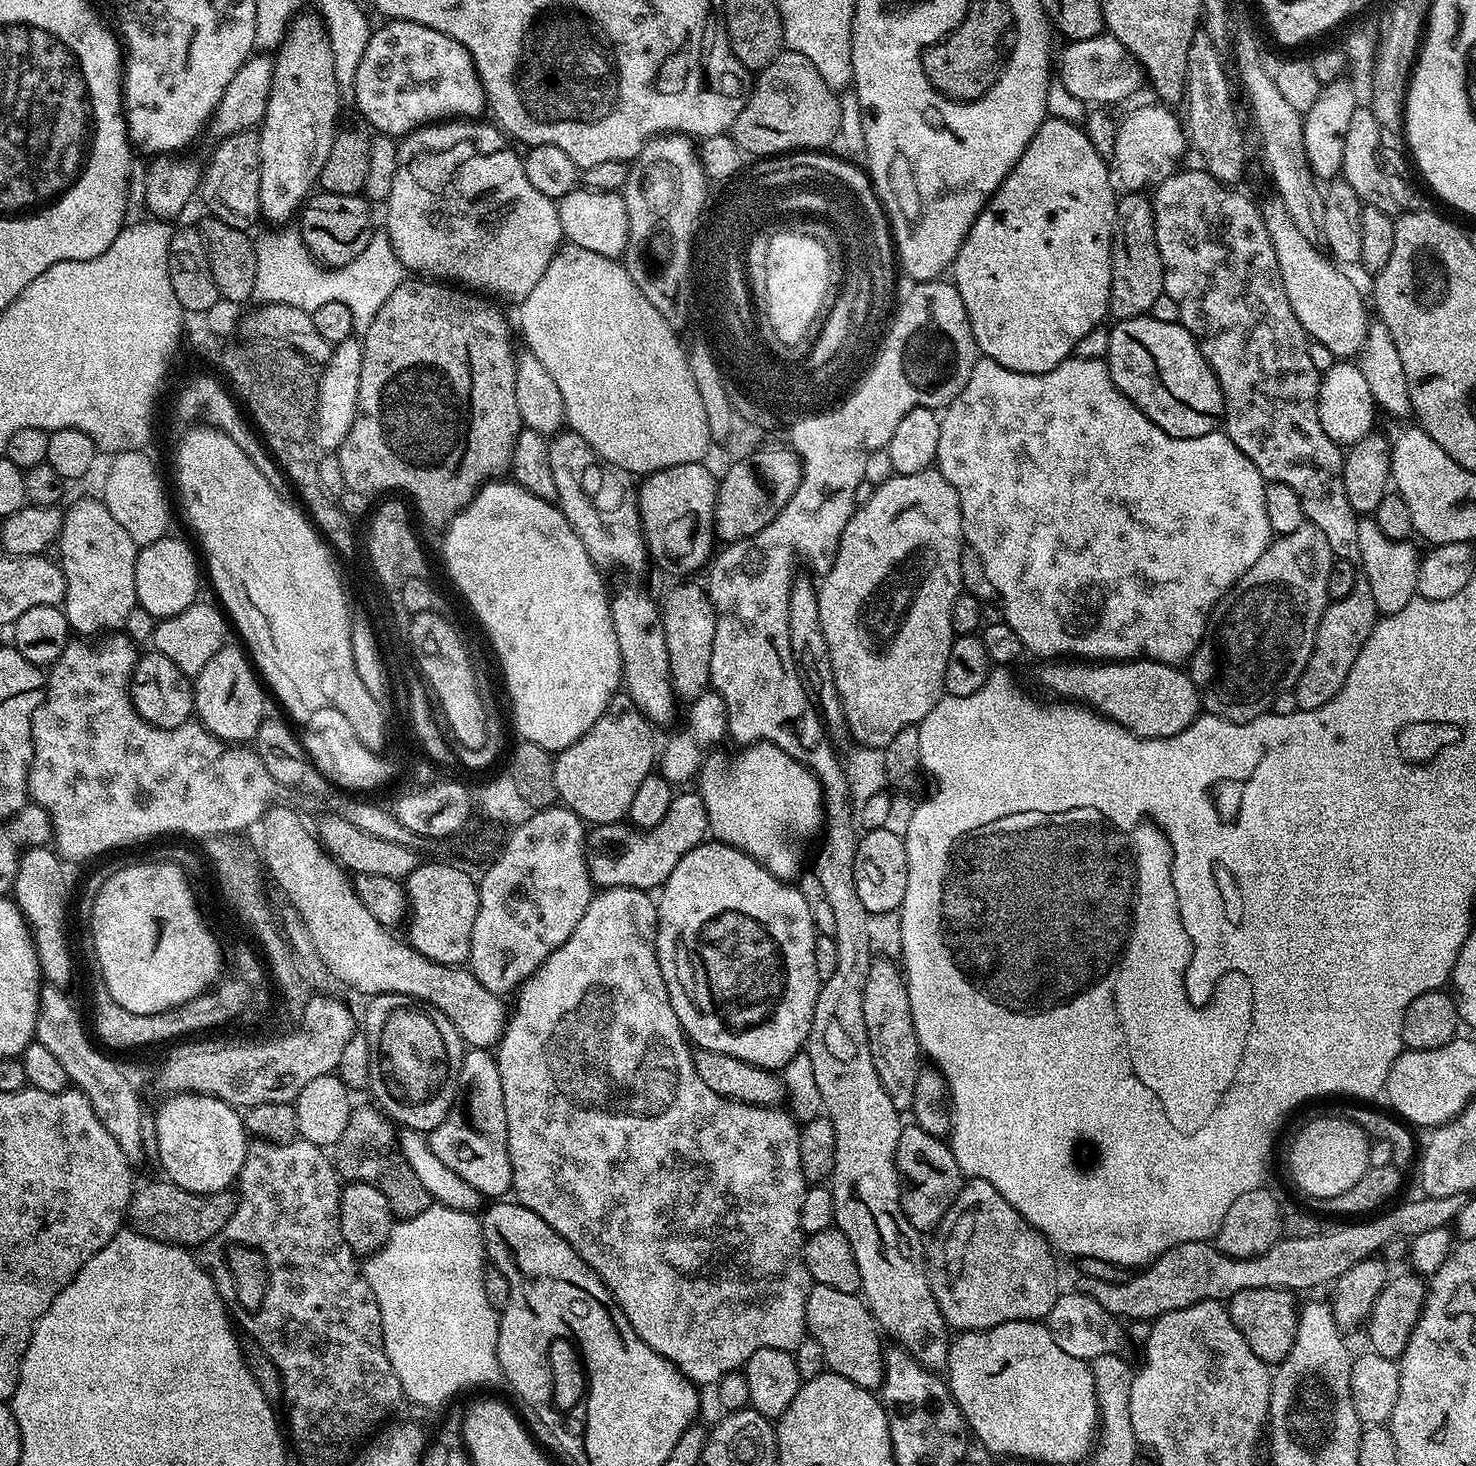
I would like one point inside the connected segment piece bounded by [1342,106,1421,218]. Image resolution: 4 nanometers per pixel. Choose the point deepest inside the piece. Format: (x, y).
(1379, 180)

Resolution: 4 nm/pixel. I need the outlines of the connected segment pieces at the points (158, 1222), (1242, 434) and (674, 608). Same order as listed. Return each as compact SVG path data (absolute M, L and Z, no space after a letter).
M167 1178L159 1179L153 1184L144 1184L141 1188L139 1185L128 1204L127 1215L136 1223L133 1225L147 1236L167 1244L179 1244L182 1248L196 1250L218 1235L226 1222L230 1222L237 1206L231 1191L191 1192L182 1190L182 1186L173 1184Z
M1196 167L1196 168L1192 168L1192 169L1190 169L1190 170L1189 170L1189 172L1183 172L1183 170L1177 170L1177 171L1175 171L1175 172L1173 172L1173 173L1172 173L1172 176L1171 176L1171 177L1170 177L1170 178L1166 178L1166 179L1165 179L1165 180L1164 180L1164 181L1162 181L1162 183L1160 183L1160 184L1158 184L1158 185L1156 185L1156 187L1155 187L1155 189L1154 189L1154 191L1153 191L1153 192L1152 192L1152 193L1151 193L1151 196L1150 196L1150 199L1151 199L1151 201L1152 201L1152 209L1153 209L1153 210L1154 210L1154 211L1156 211L1156 233L1157 233L1157 234L1158 234L1158 250L1159 250L1159 251L1160 251L1160 257L1161 257L1161 258L1162 258L1162 266L1163 266L1163 267L1164 267L1164 295L1165 295L1165 296L1169 296L1169 297L1170 297L1170 298L1174 298L1174 302L1178 302L1178 314L1179 314L1179 315L1180 315L1180 318L1179 318L1179 323L1181 323L1181 324L1183 324L1183 325L1184 325L1184 328L1185 328L1185 330L1186 330L1186 331L1188 331L1188 333L1189 333L1189 334L1191 334L1191 335L1192 335L1192 336L1193 336L1193 337L1194 337L1194 339L1195 339L1195 340L1196 340L1196 345L1197 345L1197 346L1199 346L1199 348L1200 348L1200 349L1201 349L1201 350L1202 350L1202 354L1203 354L1203 355L1204 355L1204 357L1205 357L1205 358L1206 358L1206 362L1207 362L1207 363L1208 363L1208 365L1209 365L1209 366L1210 366L1210 370L1211 370L1211 371L1212 371L1212 373L1214 373L1214 375L1215 375L1215 376L1216 376L1216 377L1217 377L1217 378L1218 378L1218 386L1219 386L1219 387L1220 387L1220 389L1221 389L1221 390L1222 390L1222 398L1223 398L1223 399L1224 399L1224 419L1223 419L1223 421L1222 421L1222 428L1223 428L1223 431L1224 431L1224 432L1225 432L1225 433L1226 433L1226 435L1227 435L1227 436L1229 436L1229 438L1230 438L1230 439L1232 439L1232 441L1233 441L1233 442L1234 442L1234 446L1238 446L1238 450L1242 450L1242 454L1246 454L1246 458L1250 458L1250 462L1254 462L1254 466L1255 466L1255 467L1256 467L1256 468L1257 468L1257 469L1258 469L1258 470L1259 470L1259 471L1260 471L1260 472L1261 472L1261 474L1263 474L1263 476L1264 476L1264 478L1265 478L1265 481L1268 481L1268 482L1275 482L1275 483L1278 483L1278 484L1285 484L1285 485L1286 485L1286 486L1290 486L1290 490L1294 490L1294 494L1298 494L1298 502L1302 502L1302 510L1303 510L1303 511L1304 511L1304 519L1305 519L1305 521L1307 521L1307 523L1309 523L1309 524L1313 524L1313 525L1314 525L1314 526L1318 526L1318 530L1322 530L1322 534L1323 534L1323 535L1324 535L1324 536L1325 536L1325 537L1326 537L1326 542L1330 542L1330 550L1331 550L1331 551L1332 551L1332 554L1333 554L1333 557L1336 557L1336 558L1339 558L1339 559L1341 559L1341 560L1351 560L1351 561L1353 561L1353 562L1356 562L1356 561L1359 561L1359 559L1360 559L1360 551L1359 551L1359 550L1358 550L1358 513L1357 513L1357 512L1356 512L1356 511L1354 511L1354 509L1353 509L1353 508L1352 508L1352 507L1351 507L1351 506L1350 506L1350 498L1346 498L1346 482L1345 482L1345 481L1344 481L1344 452L1343 452L1343 451L1342 451L1342 448L1341 448L1341 445L1338 445L1338 444L1336 444L1336 443L1335 443L1335 442L1333 442L1333 441L1332 441L1332 440L1331 440L1331 439L1330 439L1330 438L1326 438L1326 430L1322 430L1322 422L1321 422L1321 421L1320 421L1320 419L1319 419L1319 418L1318 418L1318 406L1317 406L1317 405L1316 405L1316 403L1317 403L1317 402L1318 402L1318 394L1319 394L1319 393L1320 393L1320 378L1321 378L1321 375L1322 375L1322 373L1321 373L1321 372L1320 372L1320 371L1319 371L1319 370L1318 370L1318 369L1316 369L1316 367L1315 367L1315 366L1314 366L1314 361L1312 361L1312 359L1311 359L1311 358L1310 358L1310 354L1309 354L1309 353L1308 353L1308 345L1309 345L1309 343L1310 343L1310 340L1309 340L1309 337L1308 337L1308 336L1307 336L1307 335L1306 335L1306 333L1305 333L1305 331L1304 331L1304 328L1303 328L1303 326L1301 326L1301 325L1300 325L1300 323L1299 323L1299 322L1298 322L1298 318L1294 318L1294 310L1290 310L1290 298L1286 298L1286 290L1285 290L1285 289L1284 289L1284 287L1283 287L1283 286L1282 286L1282 274L1281 274L1281 273L1280 273L1280 271L1279 271L1279 270L1278 270L1278 258L1274 258L1274 246L1273 246L1273 245L1272 245L1272 243L1271 243L1271 242L1270 242L1270 234L1269 234L1269 233L1268 233L1268 231L1267 231L1267 230L1266 230L1266 226L1265 226L1265 225L1264 225L1264 217L1263 217L1263 215L1262 215L1262 212L1261 212L1261 209L1260 209L1260 208L1259 208L1259 207L1258 207L1258 204L1255 204L1255 202L1254 202L1254 201L1252 201L1252 200L1247 200L1247 198L1246 198L1246 197L1244 197L1244 196L1243 196L1243 194L1242 194L1242 193L1240 193L1240 192L1236 192L1236 191L1240 191L1240 190L1233 190L1233 189L1232 189L1232 188L1231 188L1231 187L1229 187L1229 185L1227 185L1227 184L1220 184L1220 183L1219 183L1219 182L1217 182L1217 180L1216 180L1216 179L1214 179L1214 178L1213 178L1213 176L1212 176L1212 175L1210 175L1210 173L1209 173L1209 172L1206 172L1206 171L1203 171L1203 170L1201 170L1201 169L1200 169L1200 168L1199 168L1199 167Z
M676 582L662 600L664 649L668 655L672 690L684 702L691 702L710 688L710 654L714 650L716 611L703 583Z

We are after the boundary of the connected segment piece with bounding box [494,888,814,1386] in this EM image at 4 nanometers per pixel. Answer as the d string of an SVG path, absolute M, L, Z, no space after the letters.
M600 888L588 903L588 909L582 922L578 922L578 926L574 926L574 934L570 934L570 938L566 942L562 942L562 946L558 946L558 950L551 952L544 965L530 979L524 981L515 993L516 1009L514 1007L511 1009L508 1025L504 1027L504 1035L500 1037L499 1044L494 1048L498 1074L502 1074L502 1098L506 1102L506 1130L508 1131L508 1157L512 1167L512 1192L518 1203L534 1210L534 1214L538 1214L538 1218L545 1220L600 1275L600 1281L608 1287L610 1294L618 1302L622 1314L626 1314L630 1326L634 1326L638 1338L642 1338L642 1342L646 1342L646 1346L650 1346L658 1354L662 1354L668 1361L675 1364L680 1373L693 1384L715 1386L728 1372L743 1369L749 1358L758 1350L773 1348L795 1353L797 1346L806 1339L808 1331L806 1298L814 1281L812 1275L806 1270L806 1262L804 1261L806 1233L800 1225L802 1198L806 1187L806 1181L802 1174L802 1162L798 1158L800 1128L797 1121L783 1107L757 1108L754 1104L728 1100L725 1096L714 1094L714 1090L710 1090L710 1086L706 1086L706 1082L702 1082L702 1078L698 1078L698 1070L692 1061L693 1049L690 1047L688 1037L684 1035L683 1026L678 1022L678 1014L674 1014L674 1006L670 1002L670 994L666 990L666 982L662 978L662 970L656 957L656 909L658 904L653 897L651 900L648 896L651 895L643 888Z

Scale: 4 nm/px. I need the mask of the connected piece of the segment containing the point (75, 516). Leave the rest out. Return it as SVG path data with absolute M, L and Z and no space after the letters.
M76 498L64 512L64 525L60 531L59 566L66 578L66 594L62 605L68 615L68 626L73 633L84 638L96 638L123 629L130 610L138 607L136 602L136 553L138 547L121 523L110 514L100 498Z

